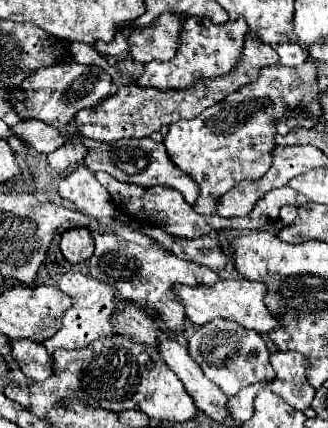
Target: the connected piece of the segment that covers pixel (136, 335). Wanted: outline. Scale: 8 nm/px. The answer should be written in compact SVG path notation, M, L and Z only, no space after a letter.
M125 305L123 311L117 311L117 315L113 315L113 325L117 327L117 333L121 333L123 337L129 337L149 347L159 345L155 319L133 305Z

